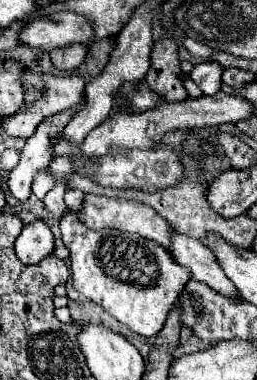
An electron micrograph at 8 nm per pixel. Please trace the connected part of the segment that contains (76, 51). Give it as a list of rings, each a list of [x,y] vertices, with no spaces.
[[[73,45],[65,49],[53,49],[49,55],[53,59],[53,65],[61,71],[75,71],[87,57],[89,47],[85,45]]]

